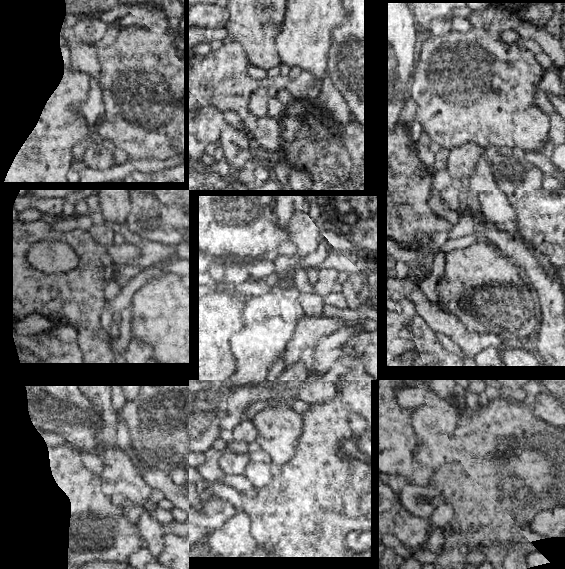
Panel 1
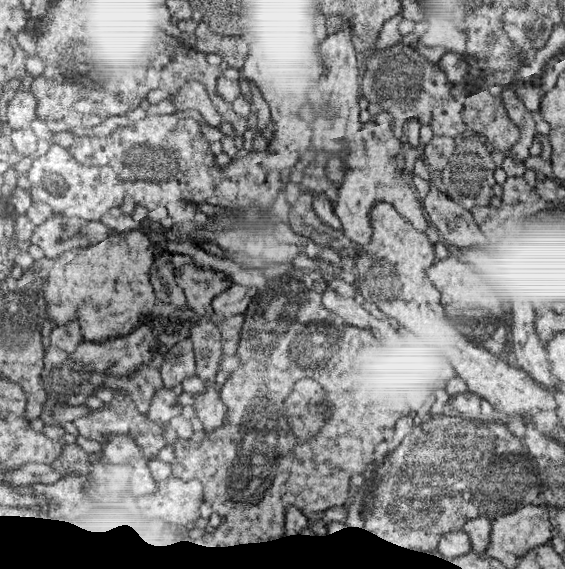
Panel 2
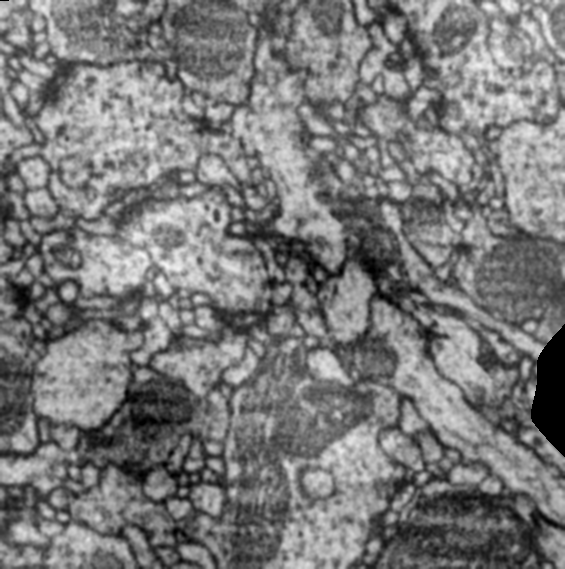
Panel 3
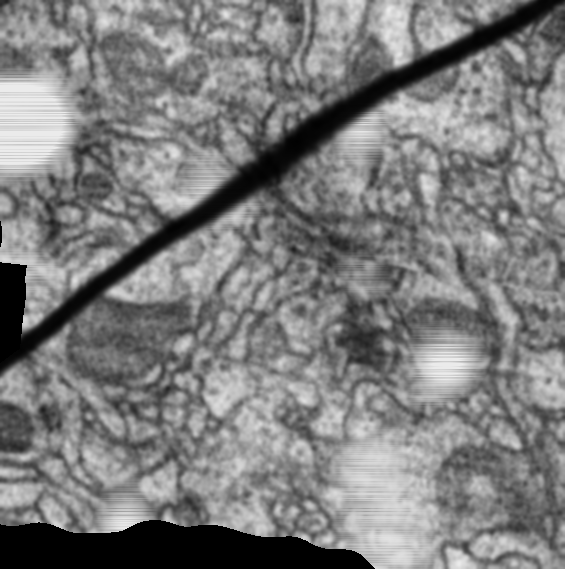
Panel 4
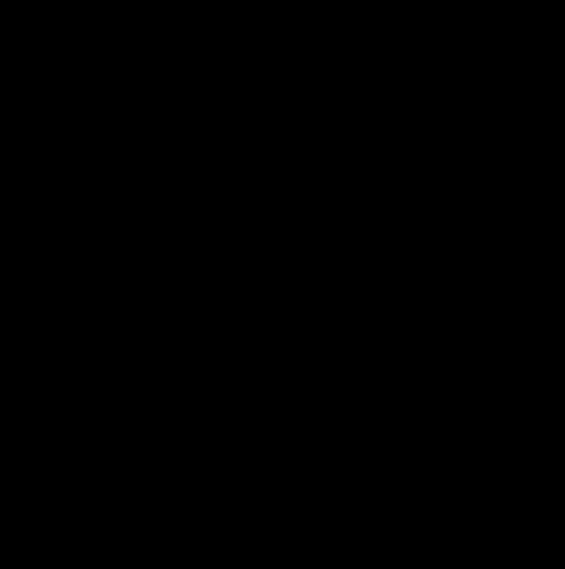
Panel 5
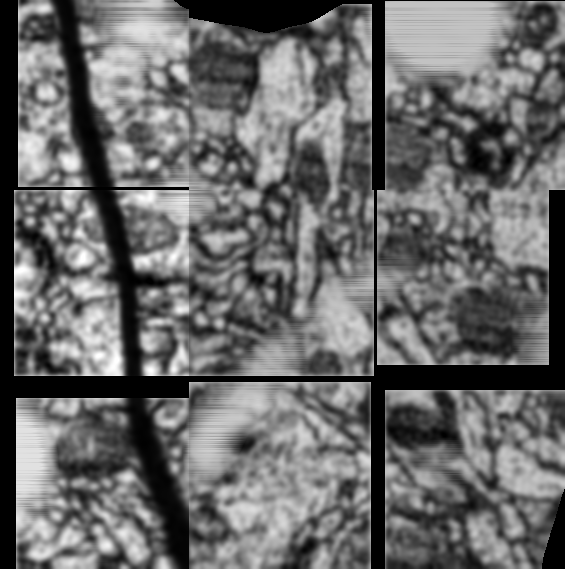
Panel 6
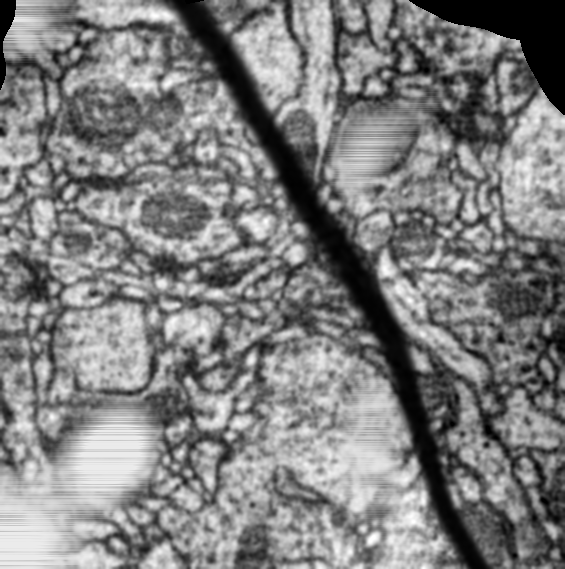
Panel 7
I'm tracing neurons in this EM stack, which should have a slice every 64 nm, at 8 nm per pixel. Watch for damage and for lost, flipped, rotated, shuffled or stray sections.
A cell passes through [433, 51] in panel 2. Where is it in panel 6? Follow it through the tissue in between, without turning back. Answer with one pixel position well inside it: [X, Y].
[440, 132]

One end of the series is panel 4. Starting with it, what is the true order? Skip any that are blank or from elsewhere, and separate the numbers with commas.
4, 1, 7, 6, 2, 3

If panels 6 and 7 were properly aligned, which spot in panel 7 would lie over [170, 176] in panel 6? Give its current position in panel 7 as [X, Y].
[196, 155]

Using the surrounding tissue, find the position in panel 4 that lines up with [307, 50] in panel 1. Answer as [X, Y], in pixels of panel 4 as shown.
[329, 70]

